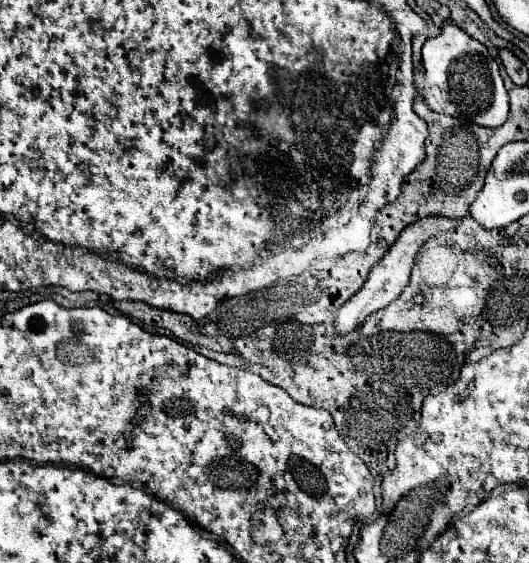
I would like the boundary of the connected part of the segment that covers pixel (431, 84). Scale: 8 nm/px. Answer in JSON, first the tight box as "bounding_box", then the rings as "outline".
{"bounding_box":[422,21,508,129],"outline":[[[446,21],[442,25],[442,33],[424,43],[422,63],[426,73],[422,99],[434,113],[468,117],[468,121],[490,129],[506,123],[508,93],[504,89],[498,63],[490,57],[488,49],[482,43],[468,37],[454,23]]]}

